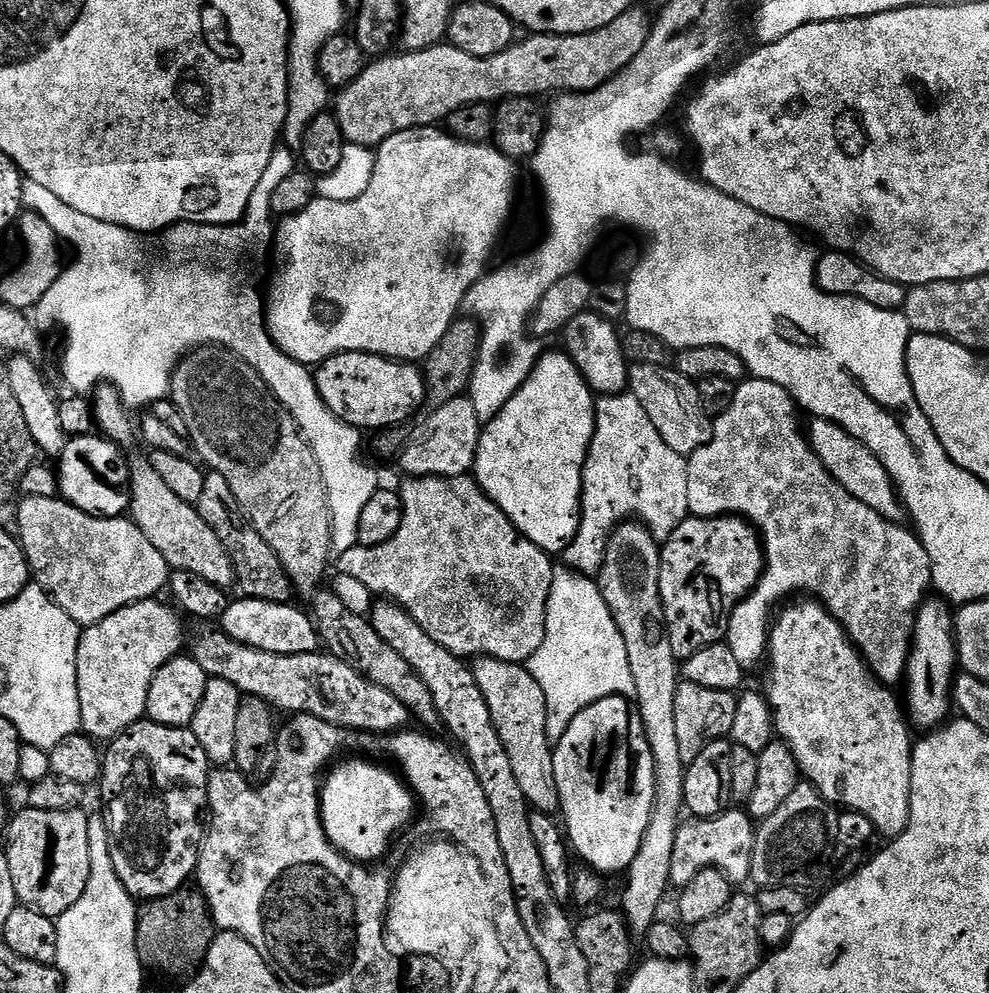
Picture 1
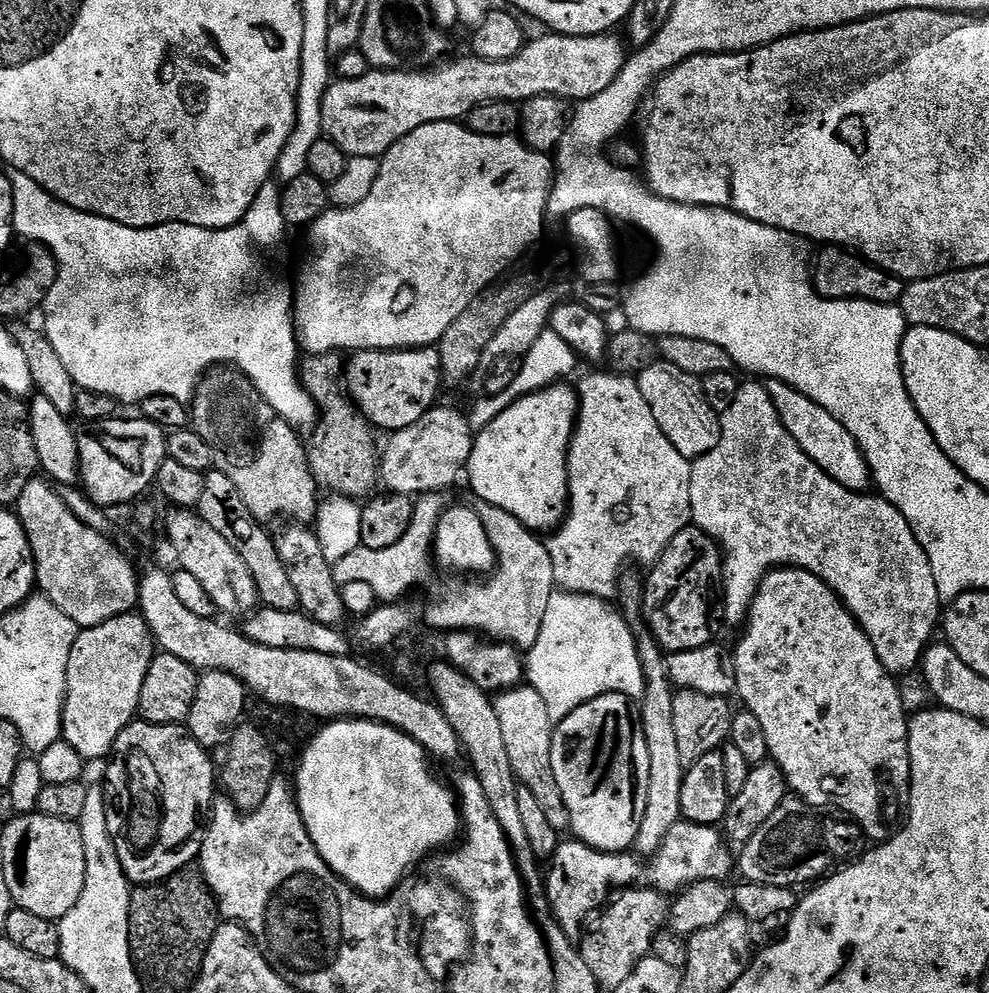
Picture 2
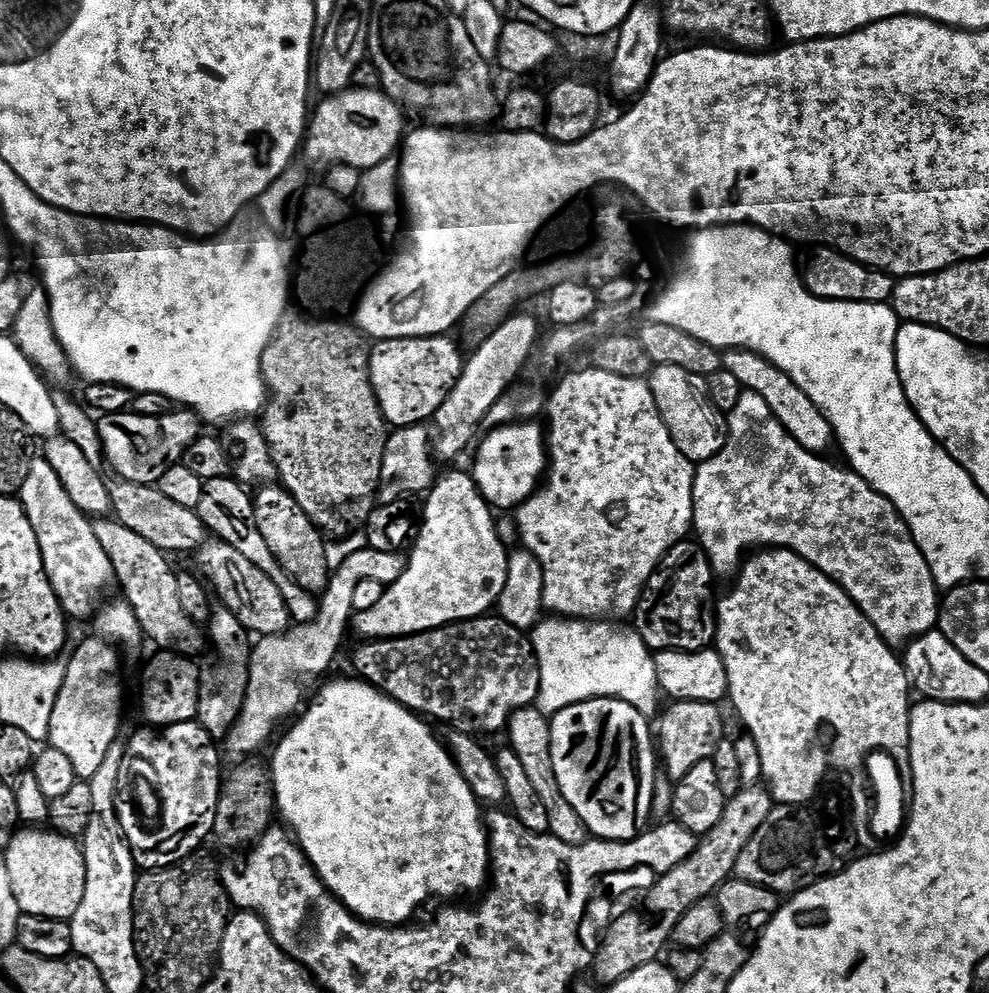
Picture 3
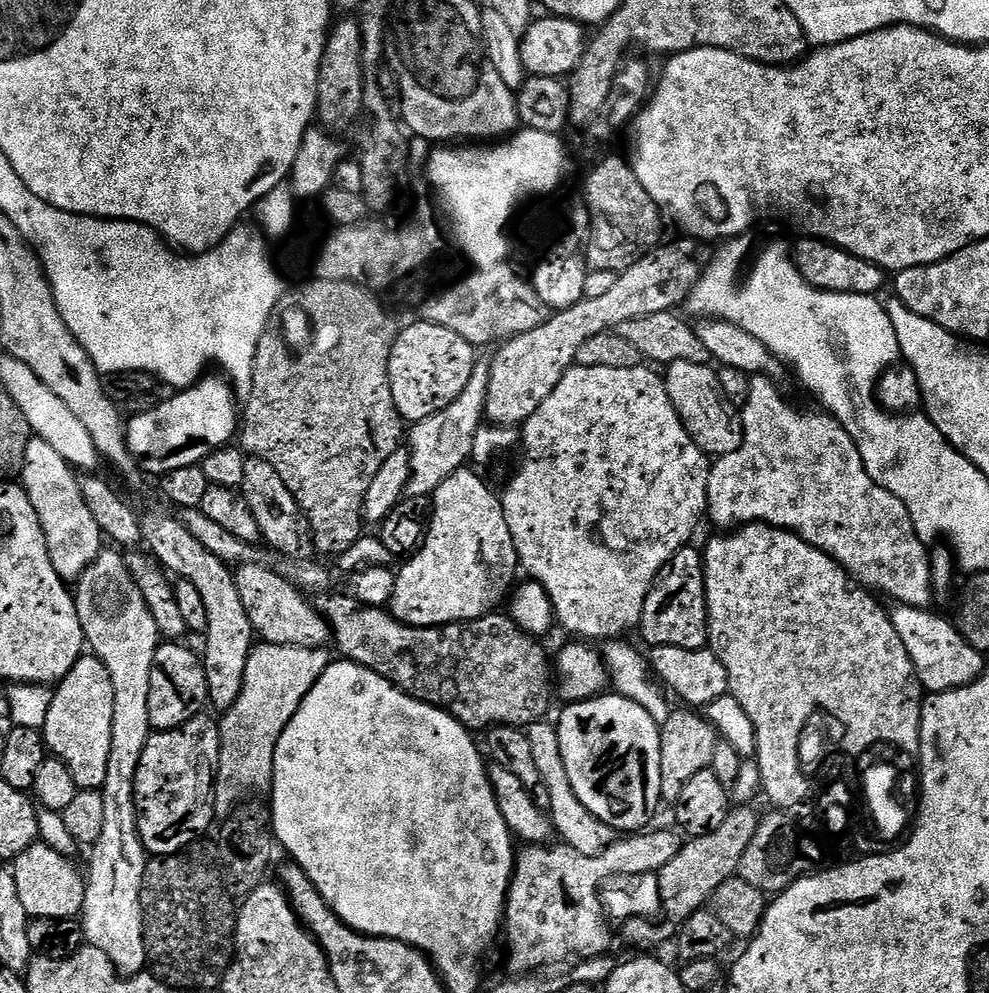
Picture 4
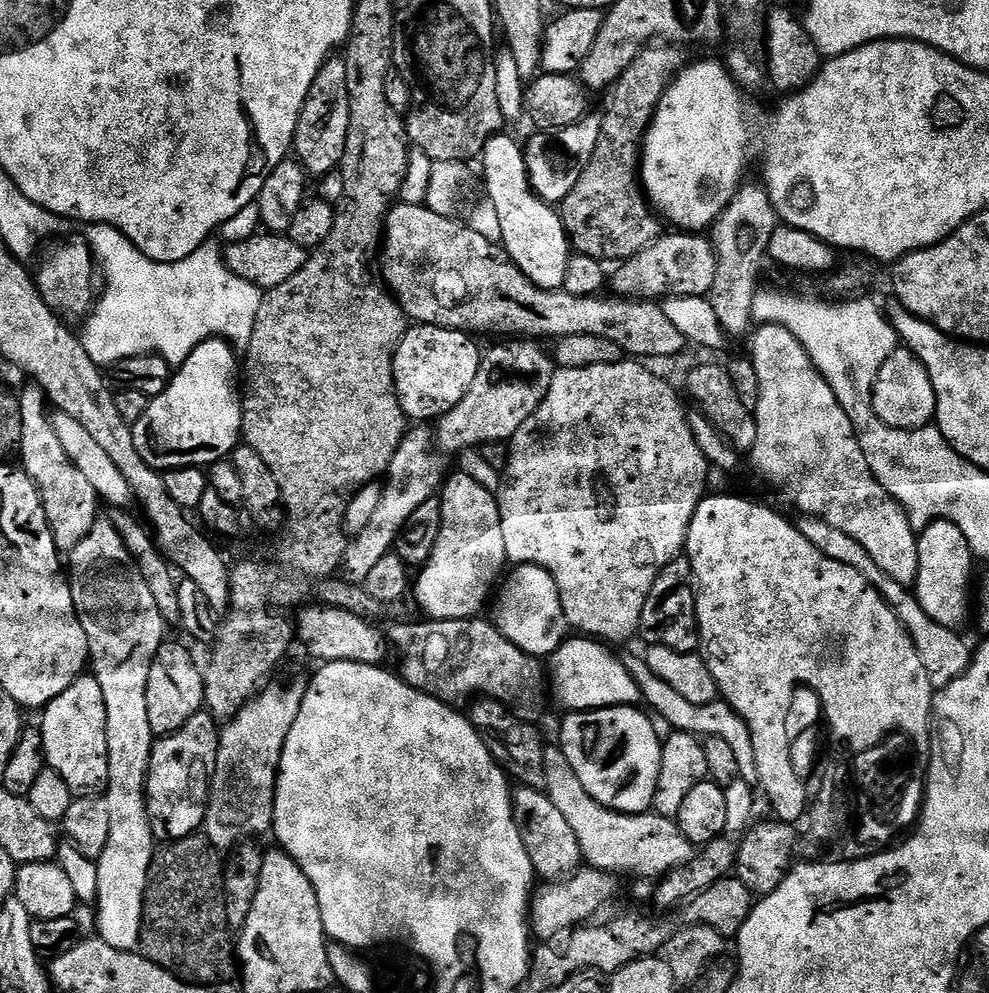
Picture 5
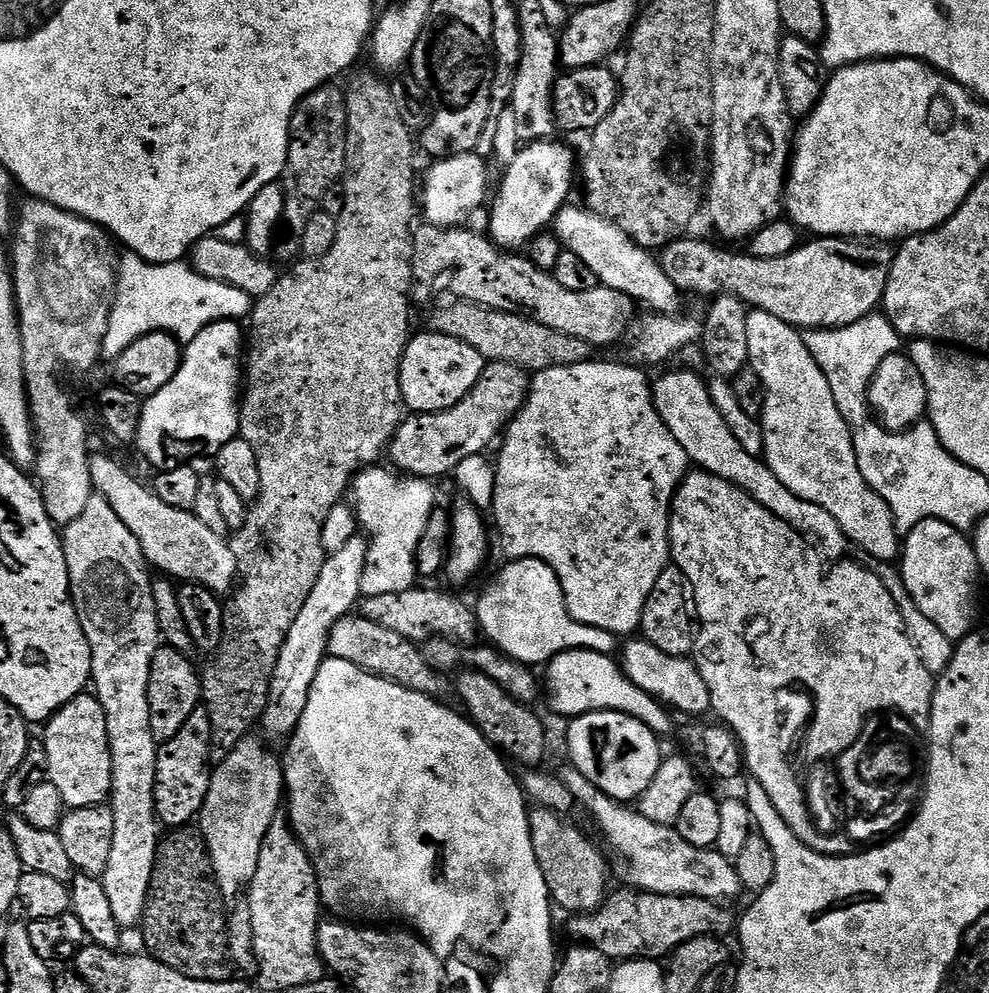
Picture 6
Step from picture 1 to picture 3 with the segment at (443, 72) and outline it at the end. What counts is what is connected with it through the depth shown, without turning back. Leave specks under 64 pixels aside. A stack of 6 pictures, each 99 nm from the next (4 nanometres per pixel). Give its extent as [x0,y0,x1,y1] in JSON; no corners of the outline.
[302,86,406,170]

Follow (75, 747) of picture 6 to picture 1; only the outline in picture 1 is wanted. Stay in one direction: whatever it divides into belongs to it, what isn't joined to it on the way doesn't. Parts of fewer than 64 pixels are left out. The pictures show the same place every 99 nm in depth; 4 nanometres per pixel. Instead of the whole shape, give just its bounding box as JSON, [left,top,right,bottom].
[76,598,184,742]

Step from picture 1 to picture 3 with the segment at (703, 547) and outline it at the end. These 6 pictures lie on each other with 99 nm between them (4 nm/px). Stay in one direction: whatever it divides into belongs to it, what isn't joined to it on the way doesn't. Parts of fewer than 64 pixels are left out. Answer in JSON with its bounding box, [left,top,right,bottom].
[634,539,716,653]

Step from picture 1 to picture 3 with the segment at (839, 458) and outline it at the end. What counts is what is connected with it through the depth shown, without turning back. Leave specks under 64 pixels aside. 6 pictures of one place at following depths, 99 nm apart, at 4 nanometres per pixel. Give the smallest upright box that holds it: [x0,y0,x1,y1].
[722,348,834,454]

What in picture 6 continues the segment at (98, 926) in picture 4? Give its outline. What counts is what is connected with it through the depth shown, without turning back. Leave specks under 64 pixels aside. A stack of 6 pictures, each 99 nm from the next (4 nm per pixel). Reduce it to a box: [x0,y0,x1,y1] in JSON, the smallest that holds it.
[62,494,162,930]

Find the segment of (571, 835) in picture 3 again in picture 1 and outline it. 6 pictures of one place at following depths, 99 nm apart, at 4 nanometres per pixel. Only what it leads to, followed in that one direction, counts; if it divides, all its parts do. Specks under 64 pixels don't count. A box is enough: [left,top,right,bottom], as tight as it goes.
[471,656,559,814]

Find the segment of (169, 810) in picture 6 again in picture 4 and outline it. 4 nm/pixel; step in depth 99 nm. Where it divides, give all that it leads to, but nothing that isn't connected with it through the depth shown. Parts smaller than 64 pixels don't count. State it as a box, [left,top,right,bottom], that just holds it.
[130,716,220,857]

